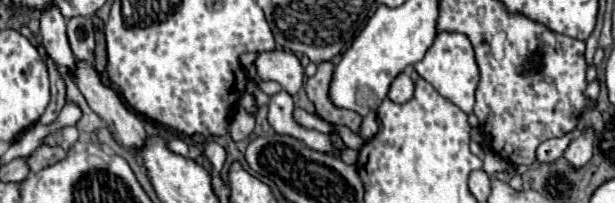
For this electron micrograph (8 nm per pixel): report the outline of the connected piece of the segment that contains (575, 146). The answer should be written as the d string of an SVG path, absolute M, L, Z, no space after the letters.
M586 128L566 148L566 152L564 152L566 160L570 160L570 164L574 164L576 168L578 168L578 164L586 164L592 158L592 144L594 144L594 130Z

